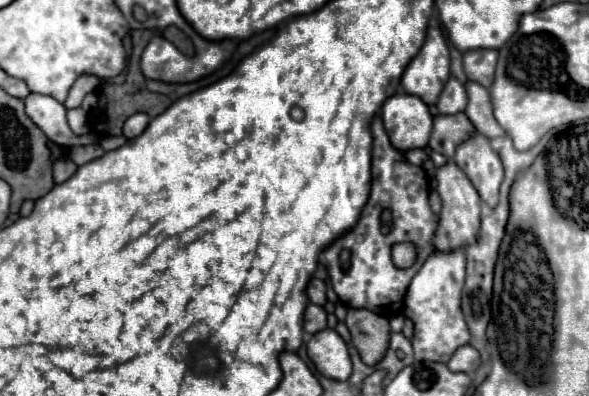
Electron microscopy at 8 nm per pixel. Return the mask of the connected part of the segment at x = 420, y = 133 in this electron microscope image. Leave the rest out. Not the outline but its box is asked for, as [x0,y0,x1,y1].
[380,94,432,152]

